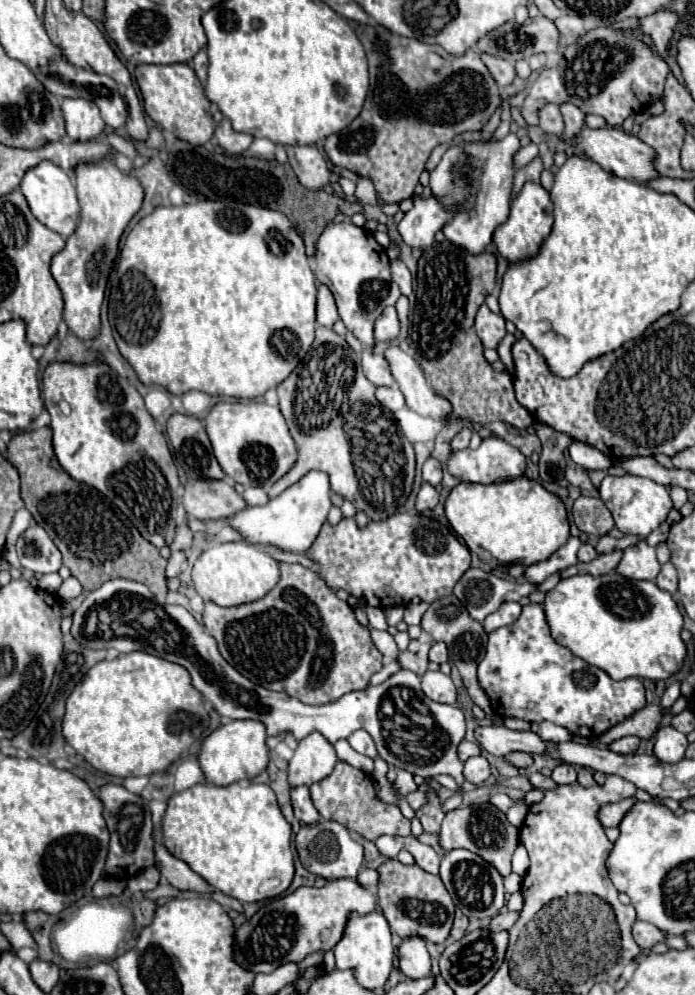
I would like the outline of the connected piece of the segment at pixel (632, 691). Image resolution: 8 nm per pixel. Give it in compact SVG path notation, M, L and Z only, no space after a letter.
M529 603L527 607L523 607L523 613L515 623L489 633L487 653L477 667L477 677L497 715L523 719L527 723L551 721L555 725L569 729L569 733L587 739L603 735L607 729L625 721L627 717L645 707L645 689L637 677L615 681L605 671L585 663L583 659L575 657L569 649L555 643L555 639L549 635L545 611L537 603Z

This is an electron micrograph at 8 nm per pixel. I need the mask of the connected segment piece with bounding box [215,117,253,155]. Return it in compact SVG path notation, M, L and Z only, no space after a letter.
M227 117L217 123L217 127L215 127L215 137L217 137L219 145L221 145L225 151L235 153L235 155L237 155L237 153L243 153L243 151L251 145L251 141L253 141L253 137L251 137L249 133L237 133L237 131L233 131L231 121L229 121Z

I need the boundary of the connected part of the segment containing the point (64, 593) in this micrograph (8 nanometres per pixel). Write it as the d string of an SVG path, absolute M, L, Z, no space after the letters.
M69 577L63 581L63 585L59 587L59 597L63 601L69 601L69 599L75 599L77 595L81 595L81 583L75 579L75 577Z

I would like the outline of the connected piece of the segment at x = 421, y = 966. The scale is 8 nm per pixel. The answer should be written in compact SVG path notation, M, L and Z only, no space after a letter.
M421 937L403 939L399 947L399 969L409 979L421 979L431 975L431 957Z

